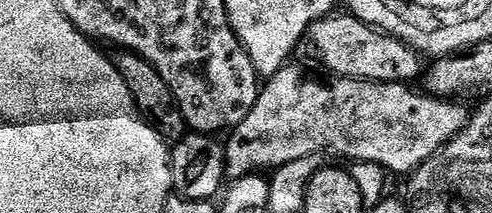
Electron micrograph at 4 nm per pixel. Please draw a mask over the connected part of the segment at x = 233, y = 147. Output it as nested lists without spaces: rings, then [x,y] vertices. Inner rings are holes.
[[[274,76],[260,87],[255,104],[251,108],[251,112],[247,112],[247,116],[237,126],[232,127],[231,133],[228,135],[229,143],[224,143],[223,155],[225,158],[225,173],[230,179],[236,180],[246,176],[256,175],[258,172],[265,172],[268,166],[270,168],[278,168],[287,165],[293,160],[300,160],[308,154],[320,154],[324,152],[326,155],[338,154],[341,158],[349,158],[350,163],[370,162],[379,165],[385,172],[390,175],[402,174],[408,176],[413,171],[419,169],[423,163],[428,160],[431,155],[437,153],[449,139],[454,138],[462,128],[465,127],[467,121],[467,110],[464,110],[457,100],[446,100],[443,98],[435,98],[431,94],[422,93],[420,89],[414,88],[412,85],[403,82],[361,82],[358,78],[339,78],[334,77],[333,82],[296,82],[293,78],[285,78],[286,76]]]

